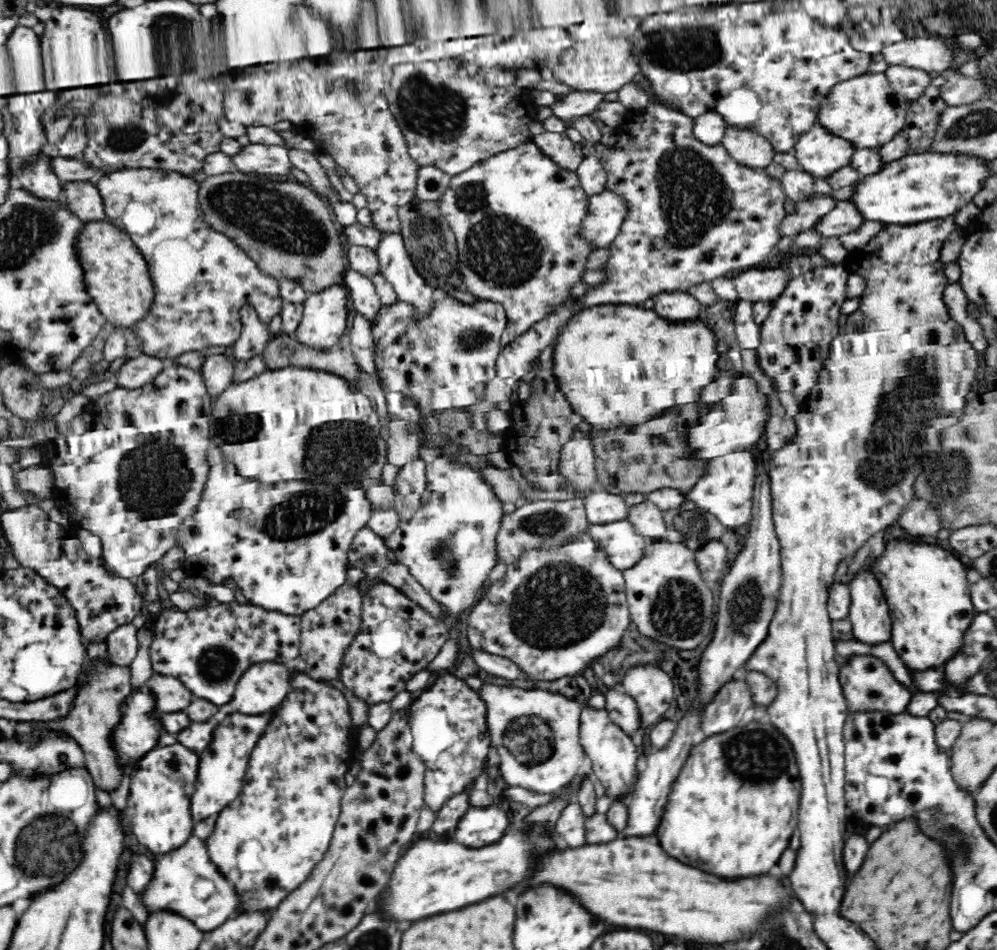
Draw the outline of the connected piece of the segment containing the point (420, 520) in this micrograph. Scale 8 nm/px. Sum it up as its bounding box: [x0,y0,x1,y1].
[385,392,504,614]

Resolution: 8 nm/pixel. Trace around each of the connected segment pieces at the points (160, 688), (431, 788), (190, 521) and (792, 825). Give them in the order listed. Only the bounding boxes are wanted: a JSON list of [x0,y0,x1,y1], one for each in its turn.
[[143,672,194,713],[406,673,490,812],[175,461,372,617],[654,718,801,880]]

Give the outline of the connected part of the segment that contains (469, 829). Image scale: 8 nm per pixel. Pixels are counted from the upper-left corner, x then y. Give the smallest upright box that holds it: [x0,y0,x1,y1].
[454,808,508,848]

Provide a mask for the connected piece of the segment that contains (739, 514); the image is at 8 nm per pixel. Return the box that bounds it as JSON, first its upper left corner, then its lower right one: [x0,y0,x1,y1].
[685,451,756,528]

